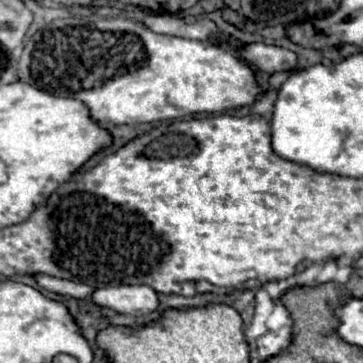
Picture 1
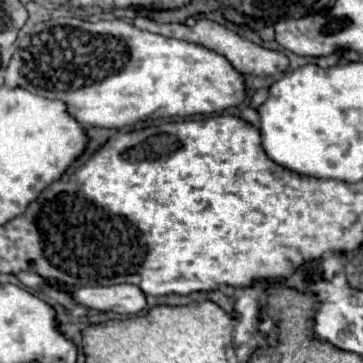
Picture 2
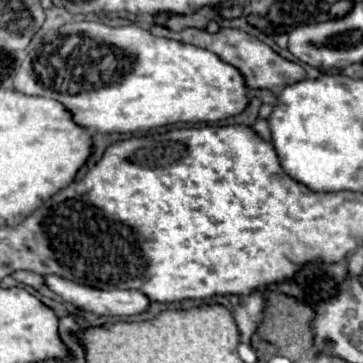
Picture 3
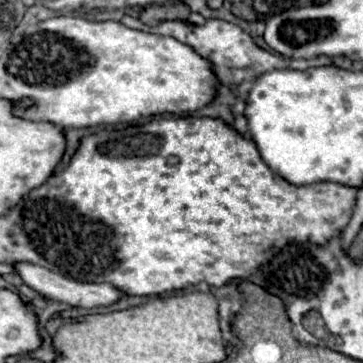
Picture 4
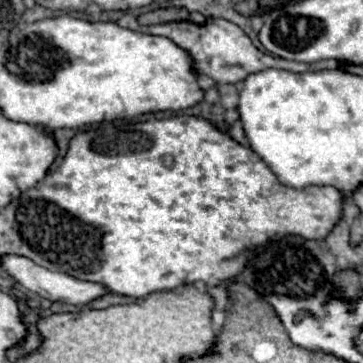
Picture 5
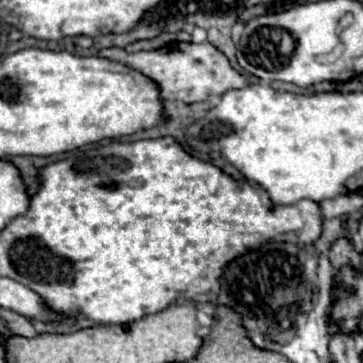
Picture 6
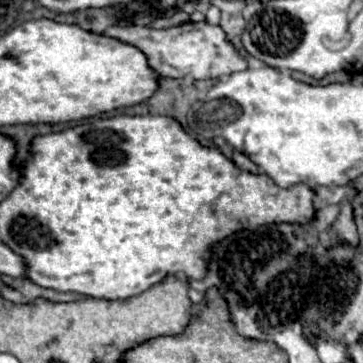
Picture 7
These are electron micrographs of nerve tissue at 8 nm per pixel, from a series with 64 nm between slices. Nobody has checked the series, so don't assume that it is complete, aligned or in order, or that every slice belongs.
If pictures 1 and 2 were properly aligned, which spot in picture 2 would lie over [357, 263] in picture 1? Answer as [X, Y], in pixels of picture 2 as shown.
[352, 267]

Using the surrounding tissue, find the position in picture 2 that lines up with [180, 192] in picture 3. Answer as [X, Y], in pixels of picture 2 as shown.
[164, 185]

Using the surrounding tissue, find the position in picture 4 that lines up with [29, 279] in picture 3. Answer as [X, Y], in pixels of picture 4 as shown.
[16, 276]

